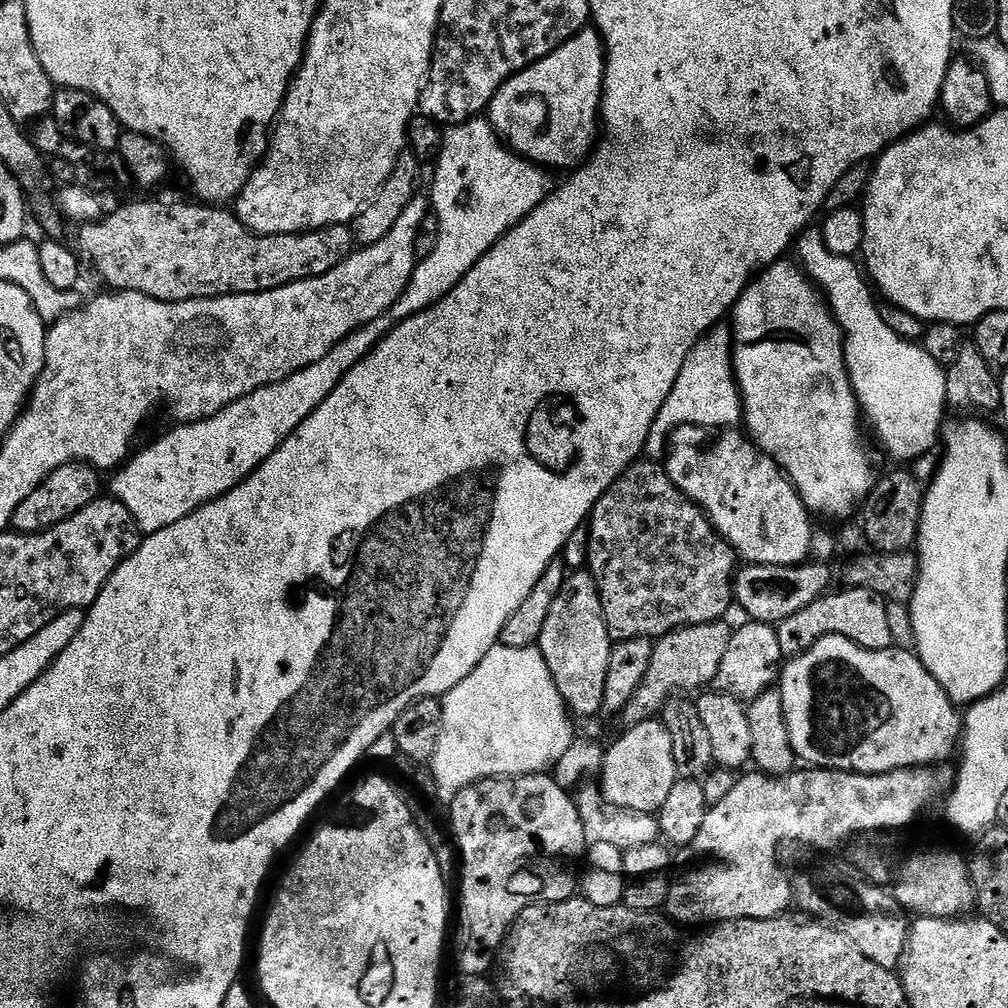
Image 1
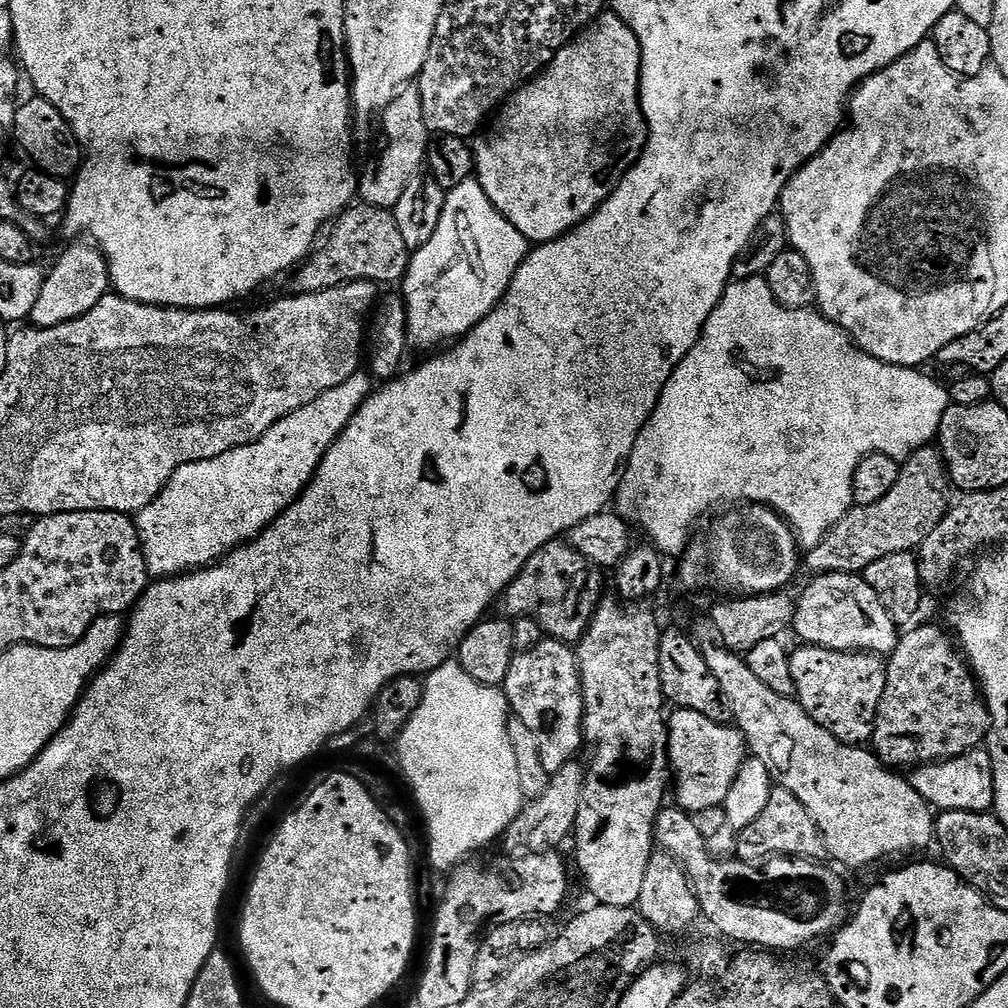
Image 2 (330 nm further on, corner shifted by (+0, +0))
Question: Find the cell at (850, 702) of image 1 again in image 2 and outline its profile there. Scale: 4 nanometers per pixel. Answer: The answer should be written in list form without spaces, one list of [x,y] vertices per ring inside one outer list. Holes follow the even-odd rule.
[[[983,747],[973,748],[971,752],[955,756],[952,760],[937,760],[919,765],[913,772],[916,773],[911,773],[912,784],[933,809],[945,812],[950,810],[987,812],[995,805],[992,759]]]

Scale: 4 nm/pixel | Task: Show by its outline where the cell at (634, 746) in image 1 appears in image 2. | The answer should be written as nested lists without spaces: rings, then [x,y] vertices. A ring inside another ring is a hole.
[[[676,708],[667,717],[668,763],[674,777],[675,803],[684,811],[697,814],[723,805],[730,786],[738,778],[738,770],[746,758],[744,735],[739,728],[719,724],[698,710]]]

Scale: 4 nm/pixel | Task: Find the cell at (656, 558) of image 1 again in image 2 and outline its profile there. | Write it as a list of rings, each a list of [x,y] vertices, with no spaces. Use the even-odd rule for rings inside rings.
[[[560,538],[551,540],[528,559],[514,582],[502,593],[503,615],[508,618],[529,616],[539,622],[551,639],[579,645],[605,595],[604,576],[605,573],[571,543]]]

